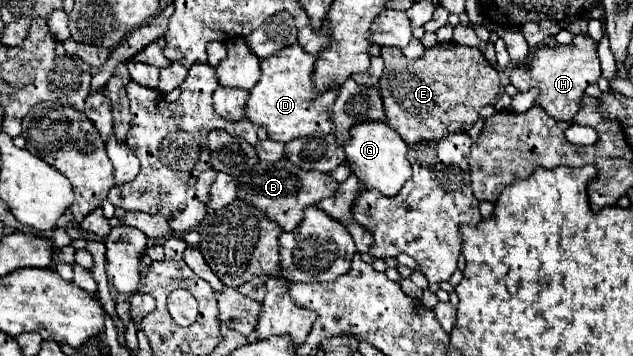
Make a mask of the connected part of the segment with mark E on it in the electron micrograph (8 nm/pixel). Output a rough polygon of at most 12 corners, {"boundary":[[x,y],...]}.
{"boundary":[[383,46],[386,124],[408,146],[498,100],[478,48]]}

